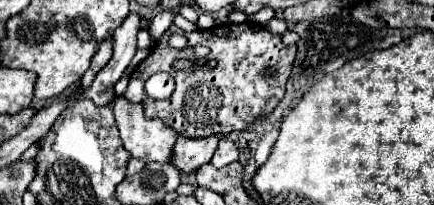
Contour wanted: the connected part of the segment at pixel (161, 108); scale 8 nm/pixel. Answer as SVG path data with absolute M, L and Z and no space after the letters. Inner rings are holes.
M227 23L207 31L193 31L179 35L187 37L185 49L173 49L169 45L169 37L163 35L159 45L149 53L145 61L141 61L129 77L127 97L133 103L143 105L143 113L149 119L159 117L165 125L177 129L183 137L209 137L209 135L229 135L233 131L245 131L255 119L269 115L277 103L285 95L285 83L291 73L291 65L295 59L295 45L285 47L281 43L281 35L273 35L257 23ZM207 45L211 47L209 59L217 61L217 67L211 71L197 69L175 69L175 59L193 61L193 47ZM159 71L167 71L175 79L175 91L169 99L157 101L145 93L145 81ZM267 71L275 71L267 75Z

